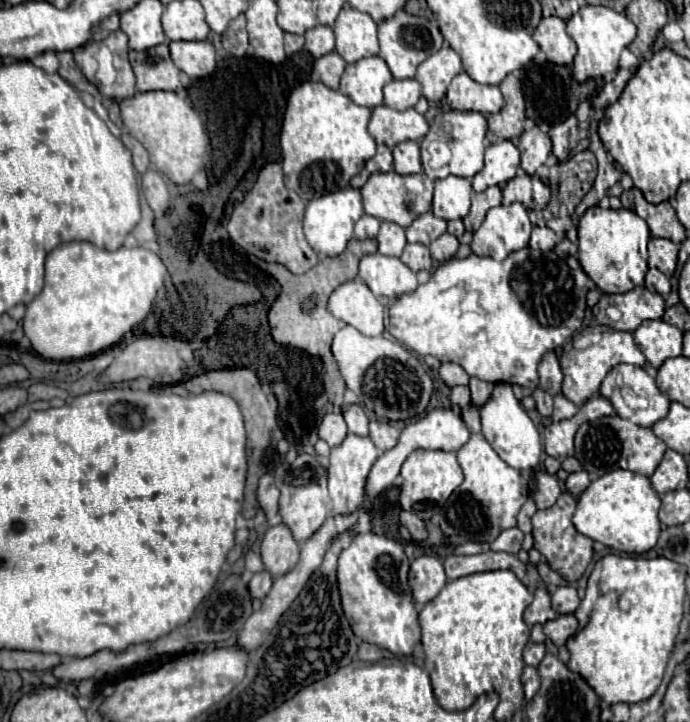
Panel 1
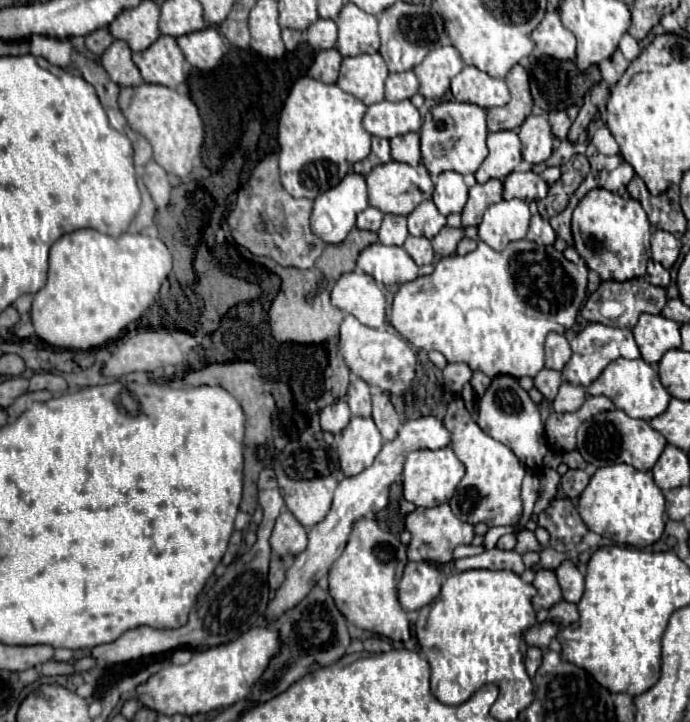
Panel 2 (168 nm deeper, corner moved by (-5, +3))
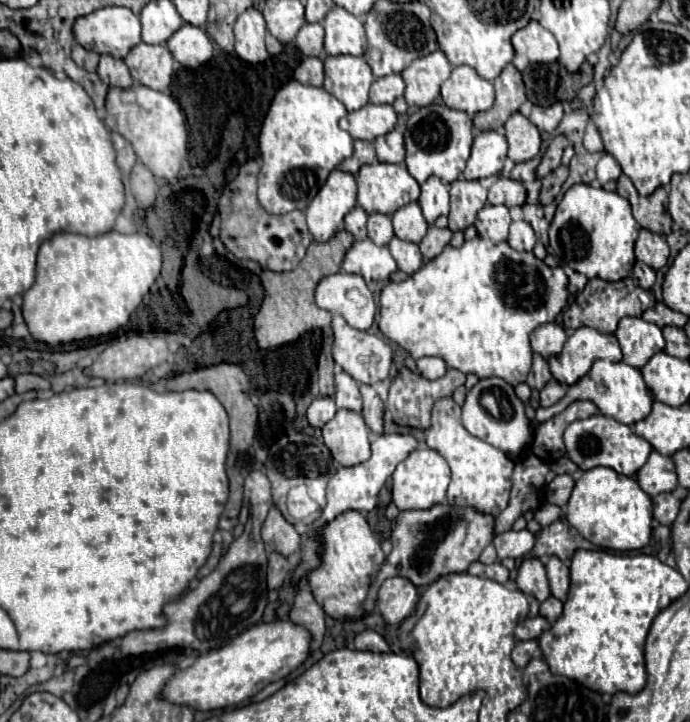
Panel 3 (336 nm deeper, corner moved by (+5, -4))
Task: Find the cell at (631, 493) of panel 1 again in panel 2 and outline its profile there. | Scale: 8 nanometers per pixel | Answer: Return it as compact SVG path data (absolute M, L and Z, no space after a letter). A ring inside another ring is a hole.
M613 464L613 466L605 466L599 468L591 482L587 484L587 488L583 490L581 498L579 498L579 516L583 518L585 526L591 532L597 532L599 536L605 536L617 544L625 544L625 546L635 546L635 548L645 548L655 544L665 528L663 522L663 514L665 514L665 498L661 494L661 490L657 488L657 484L653 482L653 474L651 472L641 472L635 470L629 464Z

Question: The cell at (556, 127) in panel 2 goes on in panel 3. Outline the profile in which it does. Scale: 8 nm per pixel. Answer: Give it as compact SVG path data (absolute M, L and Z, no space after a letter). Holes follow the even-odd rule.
M553 103L551 107L539 107L539 105L535 105L533 113L529 115L529 119L533 121L533 125L539 131L547 131L547 133L553 133L557 129L561 117L563 117L561 103Z

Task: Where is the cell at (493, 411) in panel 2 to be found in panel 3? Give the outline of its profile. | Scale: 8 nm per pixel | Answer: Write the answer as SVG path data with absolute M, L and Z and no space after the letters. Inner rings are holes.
M499 377L479 379L479 383L467 393L461 421L471 435L501 449L505 455L513 459L521 459L529 443L533 441L533 429L529 425L521 399L515 395L513 387Z

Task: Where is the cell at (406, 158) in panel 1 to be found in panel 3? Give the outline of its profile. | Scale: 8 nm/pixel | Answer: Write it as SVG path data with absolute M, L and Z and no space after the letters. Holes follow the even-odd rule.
M399 131L387 133L385 137L375 139L377 159L383 163L403 163L405 161L405 143Z

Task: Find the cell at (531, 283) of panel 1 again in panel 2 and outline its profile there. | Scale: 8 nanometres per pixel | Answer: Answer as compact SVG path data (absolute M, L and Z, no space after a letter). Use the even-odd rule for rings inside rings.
M517 240L507 250L495 252L485 242L465 256L451 254L435 264L433 274L419 276L399 286L391 304L391 326L413 346L425 352L439 350L449 362L465 362L471 370L481 370L489 378L509 374L515 378L535 376L545 366L543 344L549 332L567 332L587 298L587 264L569 262L553 246Z

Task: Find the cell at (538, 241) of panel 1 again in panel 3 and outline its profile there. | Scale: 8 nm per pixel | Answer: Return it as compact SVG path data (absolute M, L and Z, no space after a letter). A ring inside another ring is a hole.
M515 221L515 223L511 223L507 243L517 251L533 251L533 247L537 243L537 235L527 221Z

